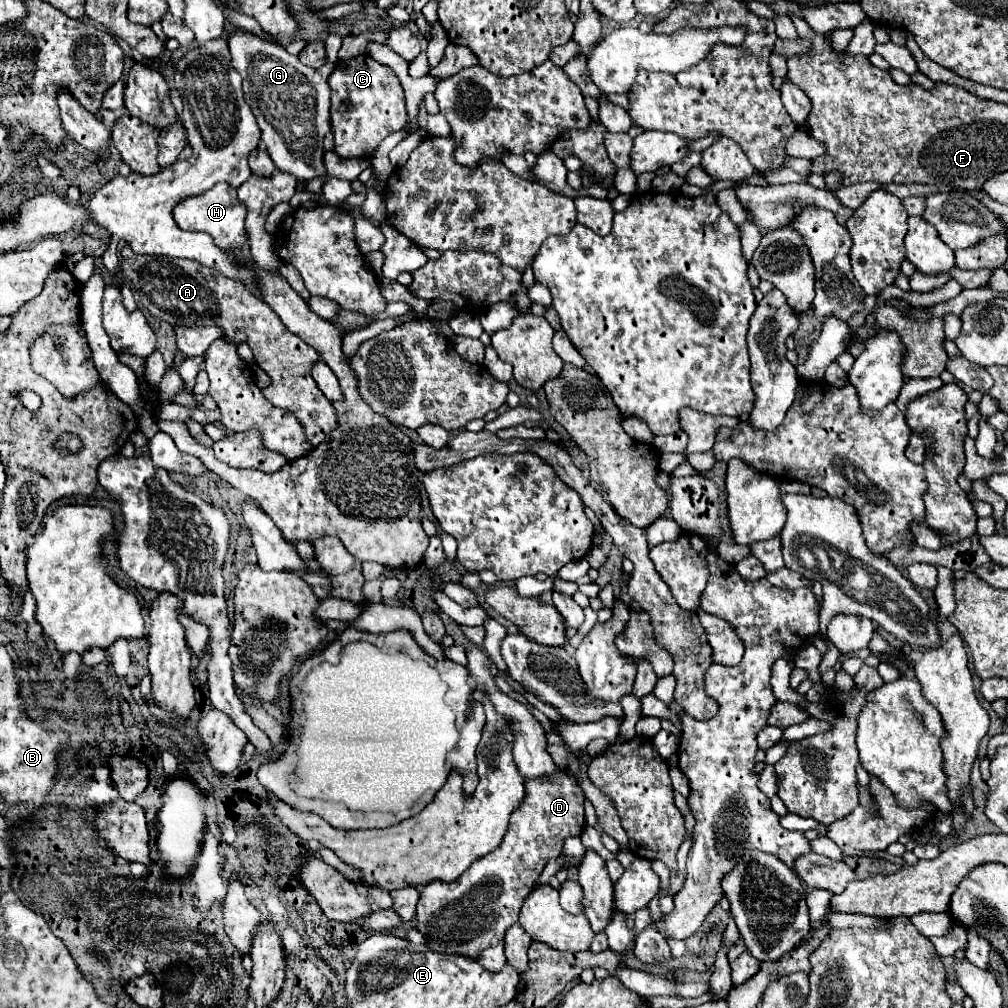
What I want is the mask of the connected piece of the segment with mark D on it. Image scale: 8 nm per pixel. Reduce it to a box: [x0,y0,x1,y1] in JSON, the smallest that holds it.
[416,770,584,972]

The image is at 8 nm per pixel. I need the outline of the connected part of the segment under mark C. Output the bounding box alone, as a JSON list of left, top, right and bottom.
[328,54,406,158]

